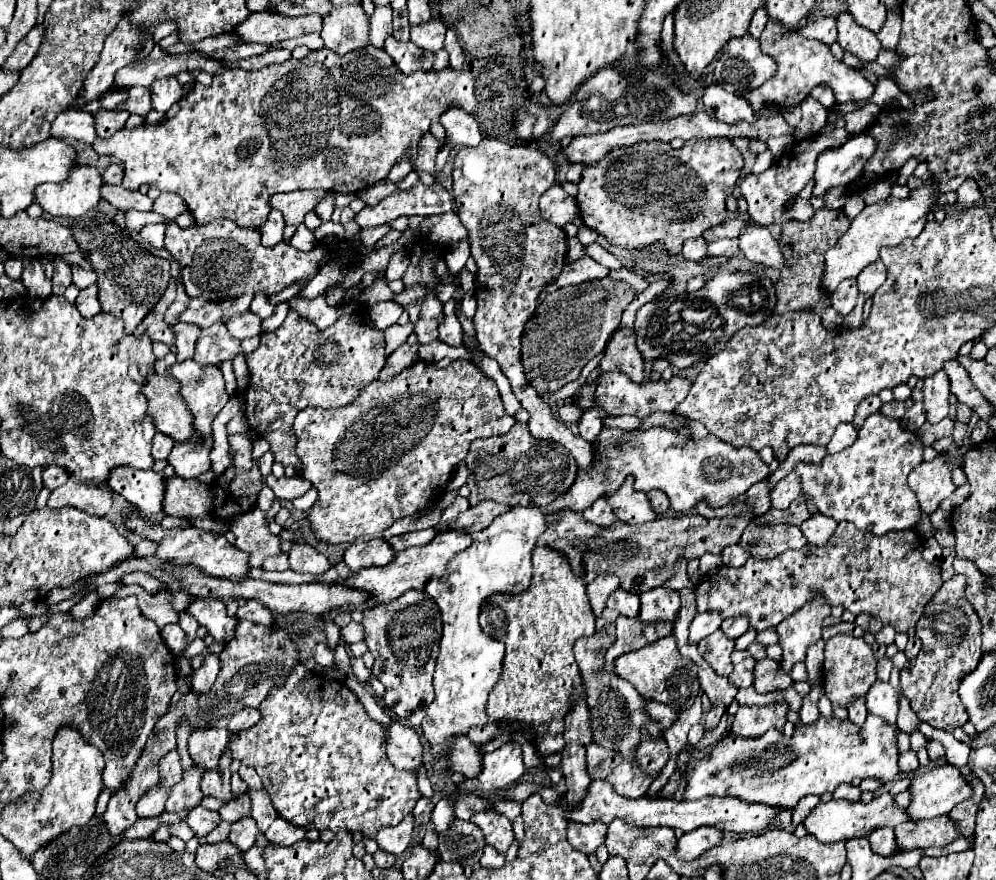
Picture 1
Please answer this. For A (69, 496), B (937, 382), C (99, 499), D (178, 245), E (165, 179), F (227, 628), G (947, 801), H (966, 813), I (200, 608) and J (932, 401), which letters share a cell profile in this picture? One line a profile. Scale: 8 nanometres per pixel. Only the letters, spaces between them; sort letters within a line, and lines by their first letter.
A C
B J
D
E
F I
G
H

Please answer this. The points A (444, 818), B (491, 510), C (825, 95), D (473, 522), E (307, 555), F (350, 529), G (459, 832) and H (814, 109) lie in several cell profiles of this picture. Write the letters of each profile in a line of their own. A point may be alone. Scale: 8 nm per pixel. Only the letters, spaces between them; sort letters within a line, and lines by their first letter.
A
B D
C
E
F
G
H

